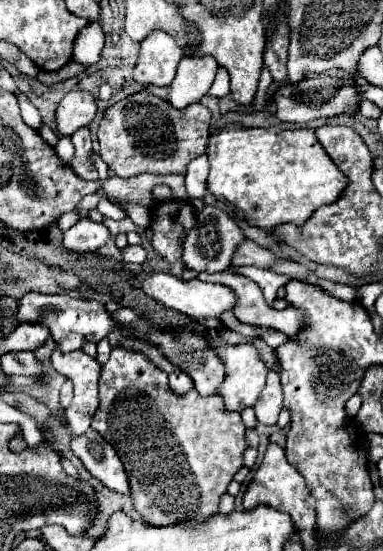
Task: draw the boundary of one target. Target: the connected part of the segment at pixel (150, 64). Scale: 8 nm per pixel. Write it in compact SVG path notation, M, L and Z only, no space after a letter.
M154 30L146 42L140 44L140 56L132 78L138 84L170 86L182 58L184 52L176 46L174 38L162 30Z

